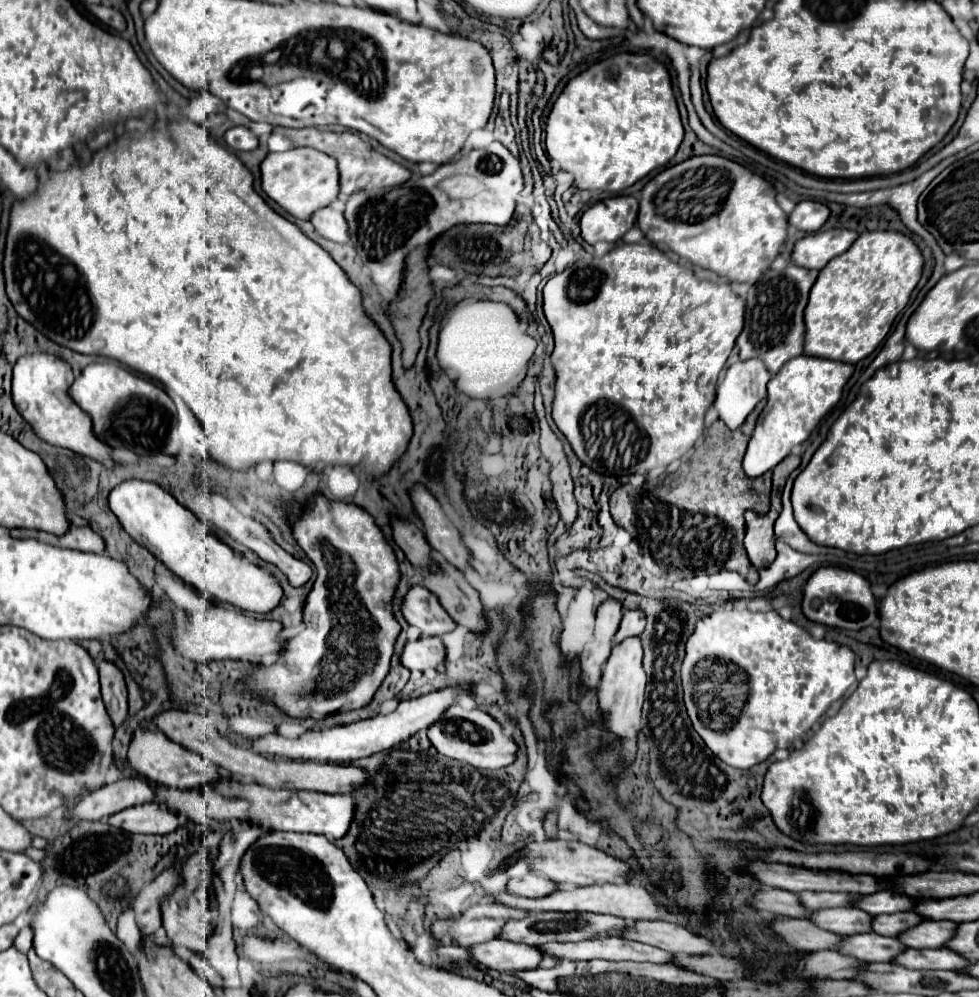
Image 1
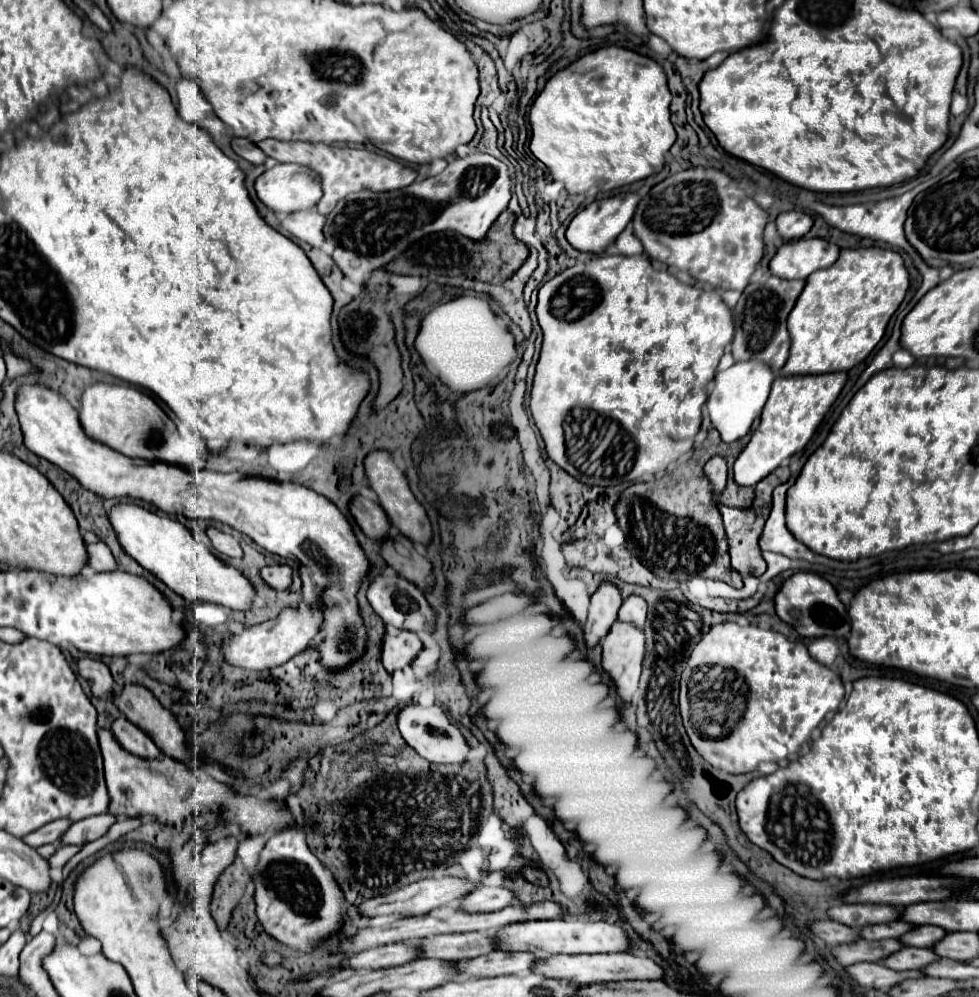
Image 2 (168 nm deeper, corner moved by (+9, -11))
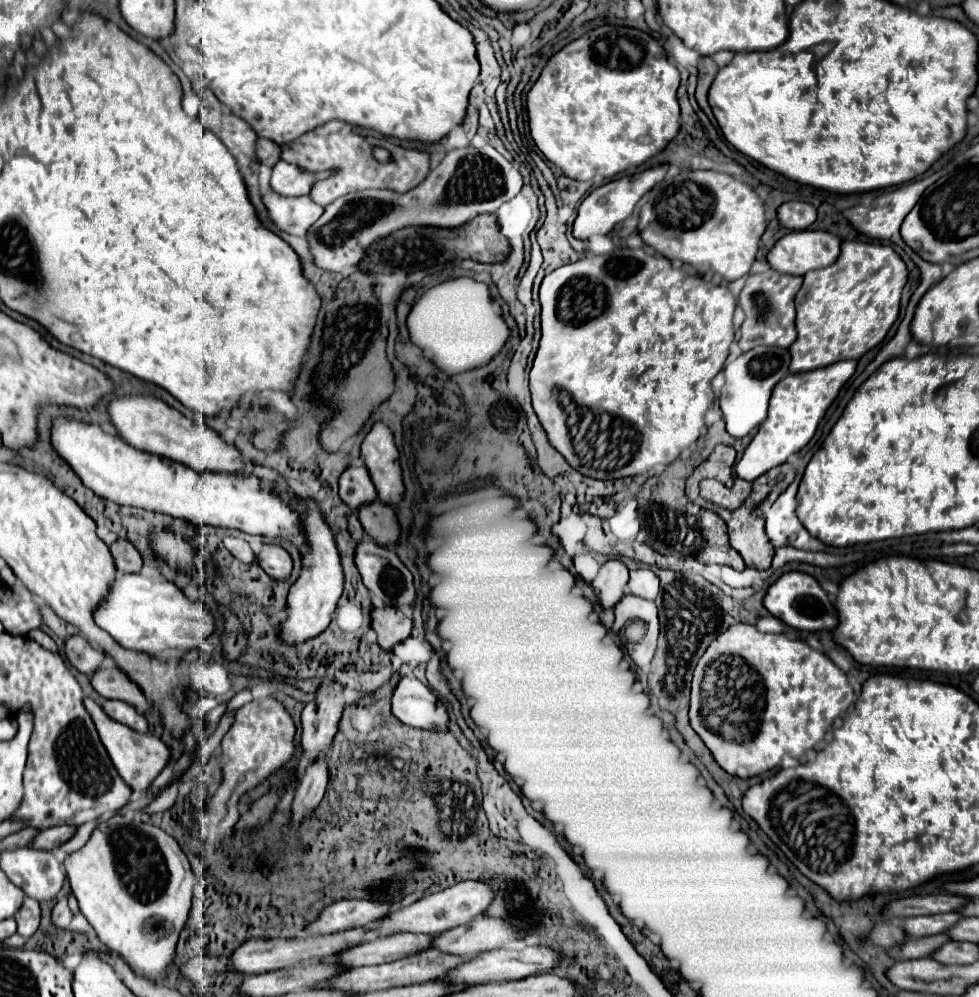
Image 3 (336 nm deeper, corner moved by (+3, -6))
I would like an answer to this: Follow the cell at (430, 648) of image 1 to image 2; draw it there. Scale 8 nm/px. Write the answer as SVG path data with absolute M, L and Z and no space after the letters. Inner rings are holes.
M400 631L400 633L386 633L382 645L382 665L388 673L404 669L412 665L412 661L422 651L422 641L416 633Z

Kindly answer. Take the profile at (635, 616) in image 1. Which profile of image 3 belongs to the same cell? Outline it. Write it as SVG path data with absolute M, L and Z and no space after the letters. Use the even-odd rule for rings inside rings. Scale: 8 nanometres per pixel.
M648 568L632 570L632 572L630 572L628 590L634 592L636 596L646 596L648 600L654 600L656 594L660 592L660 580L658 580L658 576L656 576L652 570L648 570Z

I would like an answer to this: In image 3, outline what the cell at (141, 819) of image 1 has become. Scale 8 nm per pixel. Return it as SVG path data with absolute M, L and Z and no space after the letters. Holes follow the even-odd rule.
M54 826L54 828L38 830L38 834L34 836L34 840L30 842L30 848L52 850L52 848L64 844L68 838L72 838L74 830L76 830L74 826Z

